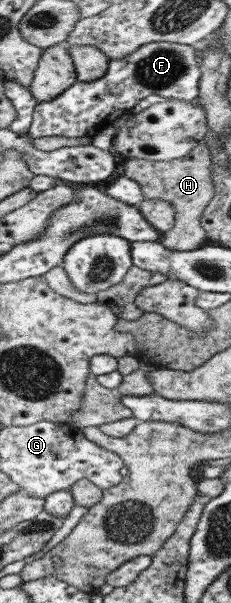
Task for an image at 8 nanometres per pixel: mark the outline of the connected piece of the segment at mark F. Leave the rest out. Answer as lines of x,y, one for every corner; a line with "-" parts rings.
170,42
143,45
127,57
109,60
108,70
101,79
87,83
76,82
64,89
59,97
38,103
27,134
31,138
94,136
149,95
159,95
171,100
195,101
199,95
202,74
200,65
192,46

